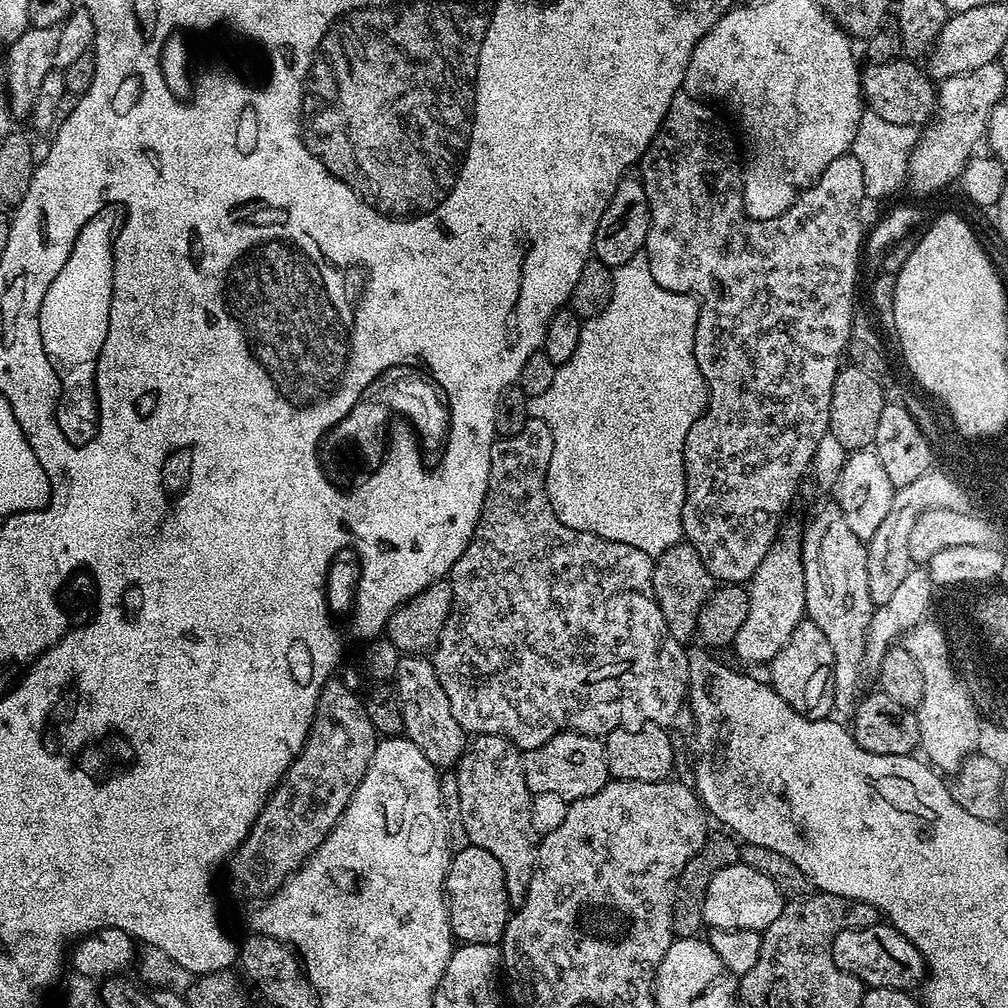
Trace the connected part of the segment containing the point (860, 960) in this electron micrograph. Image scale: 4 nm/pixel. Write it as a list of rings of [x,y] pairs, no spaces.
[[[887,922],[872,924],[869,928],[847,928],[834,938],[832,957],[836,965],[846,974],[854,974],[868,988],[898,988],[901,990],[916,990],[926,979],[924,955]]]

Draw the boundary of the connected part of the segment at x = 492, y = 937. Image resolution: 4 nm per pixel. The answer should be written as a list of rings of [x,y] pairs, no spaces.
[[[471,846],[455,853],[448,865],[448,877],[444,883],[448,901],[448,917],[453,937],[465,944],[499,945],[508,925],[510,905],[506,894],[506,878],[502,862],[490,854],[490,850]]]

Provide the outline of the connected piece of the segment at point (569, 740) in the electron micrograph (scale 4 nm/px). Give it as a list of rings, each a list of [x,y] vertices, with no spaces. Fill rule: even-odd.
[[[559,732],[542,746],[527,749],[523,758],[526,786],[533,794],[558,794],[558,798],[571,802],[598,794],[610,779],[604,740],[581,732]]]

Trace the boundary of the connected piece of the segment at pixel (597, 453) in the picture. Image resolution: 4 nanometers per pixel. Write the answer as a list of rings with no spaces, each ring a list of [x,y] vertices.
[[[644,254],[630,258],[630,262],[614,269],[610,302],[599,314],[587,317],[581,323],[578,350],[570,354],[570,362],[557,367],[554,383],[546,390],[546,394],[528,397],[529,417],[546,422],[546,426],[550,426],[554,434],[554,450],[550,454],[548,467],[548,497],[556,517],[574,530],[589,532],[598,538],[606,538],[610,542],[622,542],[626,546],[634,546],[653,558],[670,550],[670,546],[681,543],[684,535],[682,526],[682,506],[686,498],[684,443],[686,434],[690,434],[690,426],[698,422],[698,418],[704,415],[704,410],[708,407],[708,384],[694,358],[694,334],[700,317],[697,297],[684,290],[671,292],[670,289],[663,288],[659,282],[661,283],[657,273],[652,271],[652,265],[648,263],[648,257]]]

